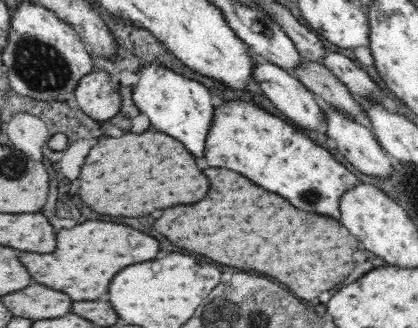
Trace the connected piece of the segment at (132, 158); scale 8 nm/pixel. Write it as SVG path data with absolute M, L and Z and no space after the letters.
M147 129L143 134L99 138L79 174L81 198L99 214L145 216L157 208L199 202L209 188L209 178L197 168L187 148L169 134Z

